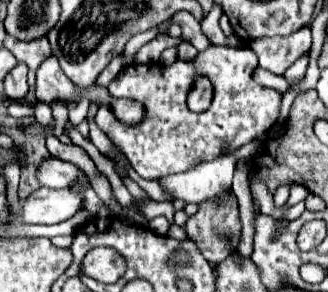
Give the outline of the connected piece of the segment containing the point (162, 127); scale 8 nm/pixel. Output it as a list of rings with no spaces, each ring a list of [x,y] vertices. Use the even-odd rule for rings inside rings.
[[[302,28],[290,36],[258,38],[250,42],[250,48],[230,48],[212,46],[196,56],[192,62],[176,60],[172,66],[164,64],[130,64],[118,72],[110,82],[108,92],[112,98],[130,98],[144,106],[144,118],[138,126],[122,124],[108,106],[100,106],[96,114],[96,124],[100,130],[122,144],[122,150],[132,164],[132,168],[146,180],[158,180],[174,172],[186,172],[198,166],[202,160],[214,160],[222,152],[222,144],[230,144],[230,152],[242,144],[266,134],[278,120],[282,94],[272,88],[262,88],[252,80],[252,72],[260,66],[284,74],[306,50],[310,50],[312,36],[310,28]],[[194,76],[206,76],[214,84],[214,100],[206,112],[190,112],[186,106],[186,96],[192,88]]]

